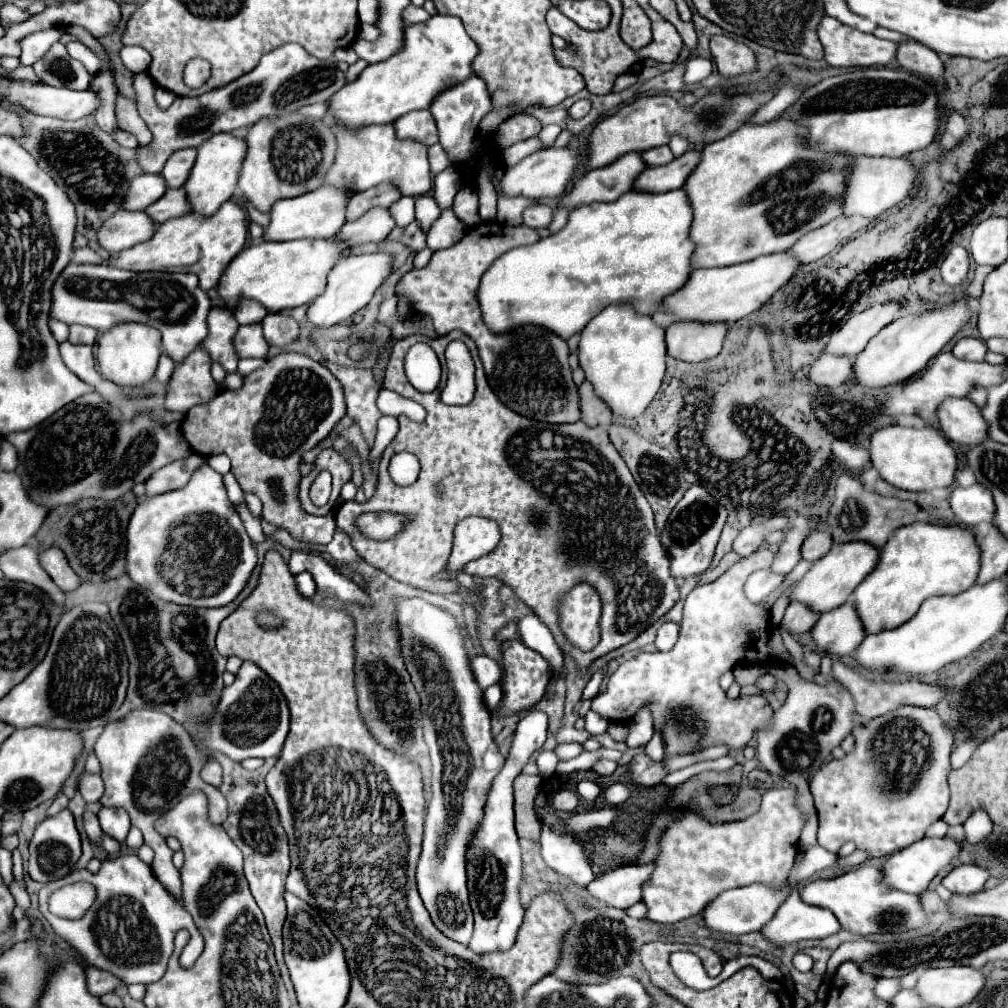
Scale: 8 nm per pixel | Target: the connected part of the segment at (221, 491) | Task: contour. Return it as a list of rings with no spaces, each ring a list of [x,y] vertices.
[[[199,466],[185,488],[165,492],[159,496],[149,496],[137,504],[129,526],[127,526],[127,574],[141,588],[153,592],[161,600],[175,604],[189,604],[197,608],[217,608],[225,606],[237,598],[237,594],[247,584],[255,564],[257,554],[253,542],[249,540],[239,514],[227,498],[221,474],[211,466]]]

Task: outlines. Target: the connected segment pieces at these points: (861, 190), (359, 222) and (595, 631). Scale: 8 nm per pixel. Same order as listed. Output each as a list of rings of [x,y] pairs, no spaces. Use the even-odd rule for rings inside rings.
[[[859,156],[851,164],[851,176],[849,176],[849,190],[845,190],[845,208],[843,214],[859,214],[859,216],[881,216],[887,210],[899,206],[901,202],[907,200],[909,192],[913,190],[917,178],[915,166],[903,156],[903,158],[869,158],[869,156]]]
[[[371,208],[361,218],[347,222],[337,236],[345,236],[349,244],[365,244],[365,242],[381,242],[389,236],[389,232],[395,228],[395,220],[389,214],[389,208]]]
[[[589,584],[573,586],[557,613],[560,628],[571,644],[589,651],[599,643],[601,600]]]

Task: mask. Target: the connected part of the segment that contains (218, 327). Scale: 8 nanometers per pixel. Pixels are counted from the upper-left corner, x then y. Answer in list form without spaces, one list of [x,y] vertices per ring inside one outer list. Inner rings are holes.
[[[215,306],[209,312],[209,336],[203,340],[203,348],[211,354],[215,362],[221,362],[227,372],[237,370],[239,356],[233,346],[233,336],[237,334],[237,320],[233,320],[233,312],[225,306]]]

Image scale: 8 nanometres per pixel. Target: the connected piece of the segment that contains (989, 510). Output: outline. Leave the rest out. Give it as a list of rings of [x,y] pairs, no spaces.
[[[973,484],[969,488],[955,488],[949,504],[957,520],[969,528],[979,522],[991,522],[995,518],[993,496],[981,484]]]

